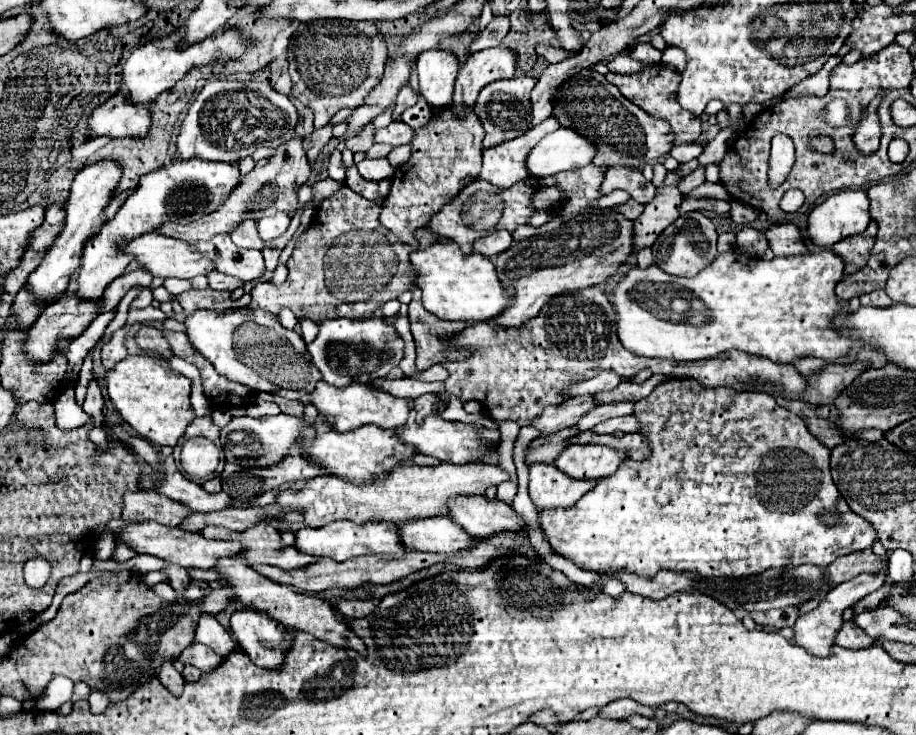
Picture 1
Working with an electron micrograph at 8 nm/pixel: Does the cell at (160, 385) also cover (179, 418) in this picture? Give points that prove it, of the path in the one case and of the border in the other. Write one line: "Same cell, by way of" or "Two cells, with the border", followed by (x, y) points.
Same cell, by way of (164, 413)

